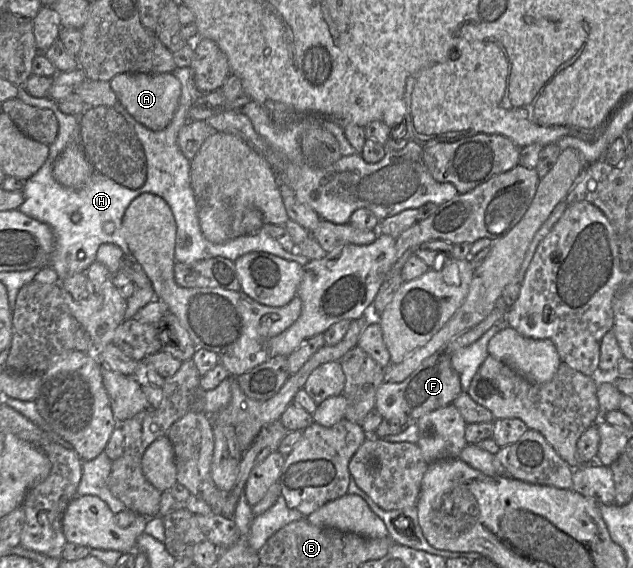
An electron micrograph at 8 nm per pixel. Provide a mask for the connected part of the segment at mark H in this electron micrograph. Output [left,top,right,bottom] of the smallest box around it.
[17,87,176,281]

